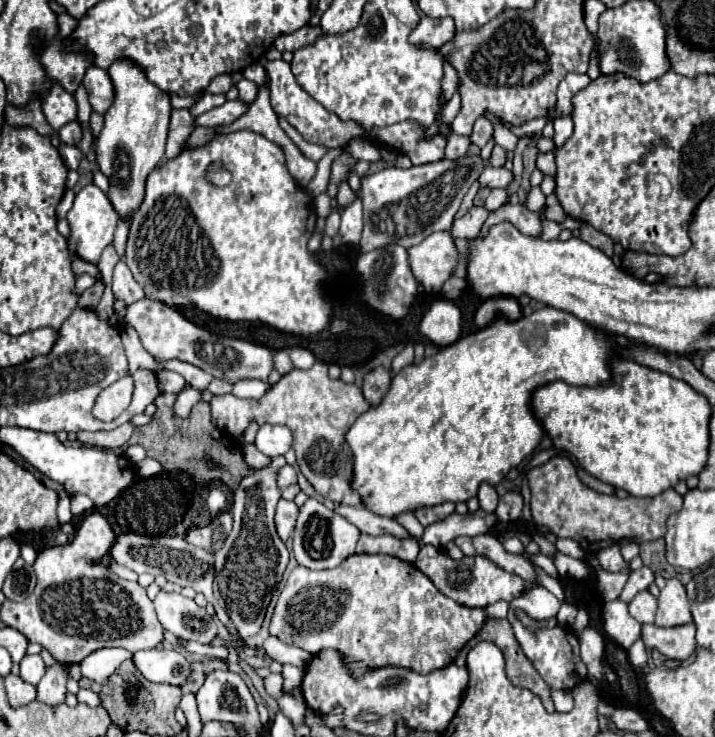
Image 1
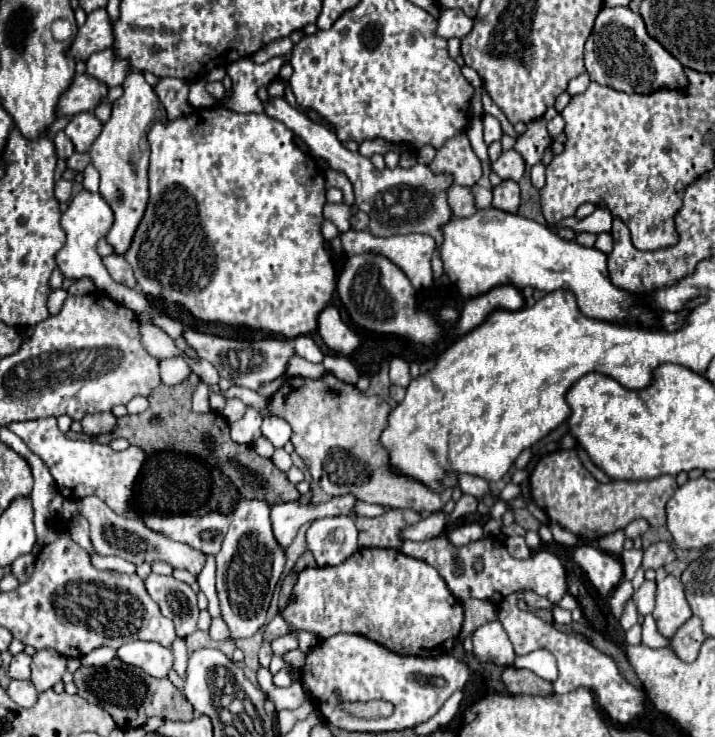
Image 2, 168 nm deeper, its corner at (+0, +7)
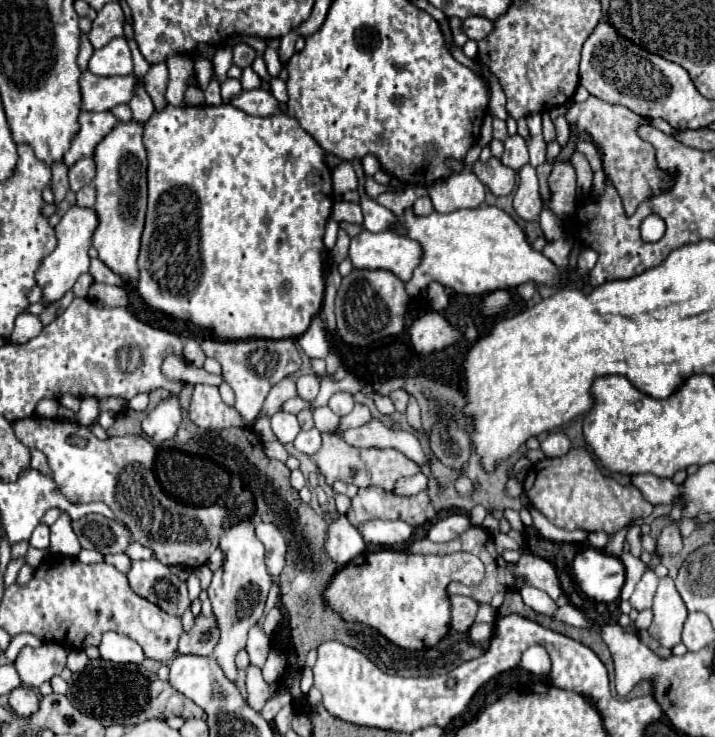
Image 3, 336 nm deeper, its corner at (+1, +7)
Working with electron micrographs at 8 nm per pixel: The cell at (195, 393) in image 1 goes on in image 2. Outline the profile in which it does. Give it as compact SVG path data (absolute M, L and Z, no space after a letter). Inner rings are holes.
M200 383L192 395L192 411L196 411L196 413L212 411L208 405L208 387L204 383Z

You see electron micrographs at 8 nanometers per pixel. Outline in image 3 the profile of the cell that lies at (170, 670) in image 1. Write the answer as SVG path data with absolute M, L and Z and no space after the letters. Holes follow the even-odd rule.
M115 631L103 633L97 649L101 659L113 661L113 663L141 663L145 659L141 647L133 639L119 635Z

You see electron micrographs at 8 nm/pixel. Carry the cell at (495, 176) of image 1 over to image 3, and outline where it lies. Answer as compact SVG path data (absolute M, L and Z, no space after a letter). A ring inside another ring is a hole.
M519 133L509 135L509 137L505 139L505 153L503 153L501 161L503 161L503 165L507 165L507 167L511 167L511 169L515 169L515 171L517 171L519 167L523 167L525 163L529 163L527 141L525 141Z

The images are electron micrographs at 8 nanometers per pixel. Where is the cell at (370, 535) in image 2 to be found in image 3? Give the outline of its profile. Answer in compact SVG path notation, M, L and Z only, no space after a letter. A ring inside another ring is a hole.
M365 487L351 499L351 509L345 517L351 523L363 523L367 519L399 519L419 527L431 521L435 515L437 513L427 491L411 497L397 497L381 487Z

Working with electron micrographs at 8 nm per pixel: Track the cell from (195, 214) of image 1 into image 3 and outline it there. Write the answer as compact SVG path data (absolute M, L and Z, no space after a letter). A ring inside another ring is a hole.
M165 105L145 123L143 145L149 161L149 209L137 291L145 303L165 315L211 329L221 339L303 335L323 305L323 233L333 207L331 167L319 143L287 113L253 117L231 105Z

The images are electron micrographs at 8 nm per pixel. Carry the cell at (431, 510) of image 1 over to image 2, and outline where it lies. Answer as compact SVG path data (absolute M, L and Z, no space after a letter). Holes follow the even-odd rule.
M328 373L318 379L288 377L268 399L266 407L260 409L260 415L280 417L290 423L296 453L304 459L314 483L328 495L350 493L358 501L392 509L414 509L418 513L440 511L452 499L452 489L432 493L422 483L388 469L388 455L378 443L388 411L390 405L382 397L366 395L356 385L342 383Z

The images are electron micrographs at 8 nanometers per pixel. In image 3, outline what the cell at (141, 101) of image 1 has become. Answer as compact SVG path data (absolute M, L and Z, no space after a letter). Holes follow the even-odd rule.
M119 123L95 149L97 175L93 179L95 187L95 213L99 225L93 233L93 247L99 259L125 281L137 283L137 255L143 233L145 209L147 209L147 153L141 141L143 123Z

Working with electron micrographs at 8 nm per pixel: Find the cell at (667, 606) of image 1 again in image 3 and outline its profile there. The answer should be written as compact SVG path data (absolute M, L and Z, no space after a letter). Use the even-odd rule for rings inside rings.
M663 577L659 581L651 611L653 611L653 623L647 629L649 635L667 649L679 645L681 629L687 619L687 607L681 595L677 593L671 577Z

